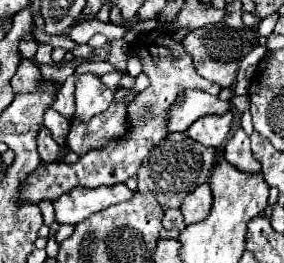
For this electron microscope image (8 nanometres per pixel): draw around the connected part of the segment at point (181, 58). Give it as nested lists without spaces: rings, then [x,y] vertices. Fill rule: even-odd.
[[[158,26],[144,40],[136,40],[132,44],[132,50],[142,58],[144,72],[150,76],[150,86],[144,92],[140,92],[128,106],[128,118],[130,118],[132,130],[126,134],[126,138],[122,142],[112,142],[104,146],[102,150],[90,150],[88,154],[84,154],[84,158],[78,158],[78,162],[72,166],[68,166],[66,162],[38,166],[36,174],[28,178],[22,190],[22,202],[36,202],[36,204],[42,200],[54,202],[56,198],[60,198],[62,194],[70,192],[76,186],[98,188],[102,184],[114,186],[114,184],[126,182],[128,178],[136,176],[136,170],[140,170],[140,164],[146,158],[146,154],[152,150],[152,146],[156,146],[156,142],[166,138],[164,118],[168,112],[168,104],[172,104],[182,90],[198,88],[208,94],[220,92],[218,84],[208,82],[196,74],[192,66],[192,58],[184,52],[180,42],[170,40],[170,34],[172,30],[168,26]]]

